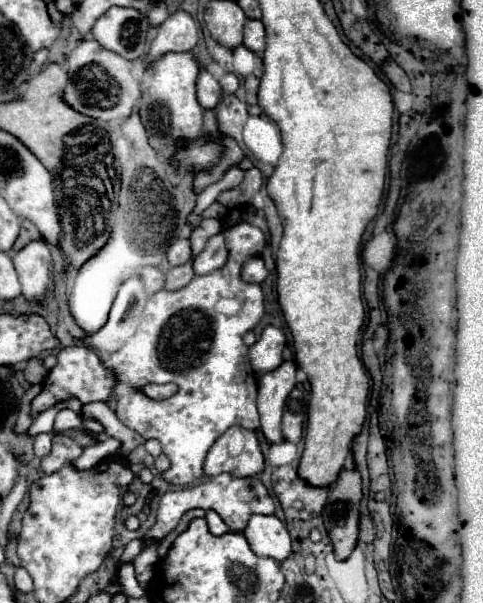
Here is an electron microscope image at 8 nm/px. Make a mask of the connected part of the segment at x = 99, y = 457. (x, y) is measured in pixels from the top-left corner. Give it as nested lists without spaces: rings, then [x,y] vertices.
[[[104,439],[104,441],[98,441],[90,447],[84,449],[84,453],[74,461],[74,467],[76,469],[90,469],[90,467],[96,467],[98,463],[104,463],[108,459],[112,459],[118,451],[120,451],[122,443],[118,439]]]

